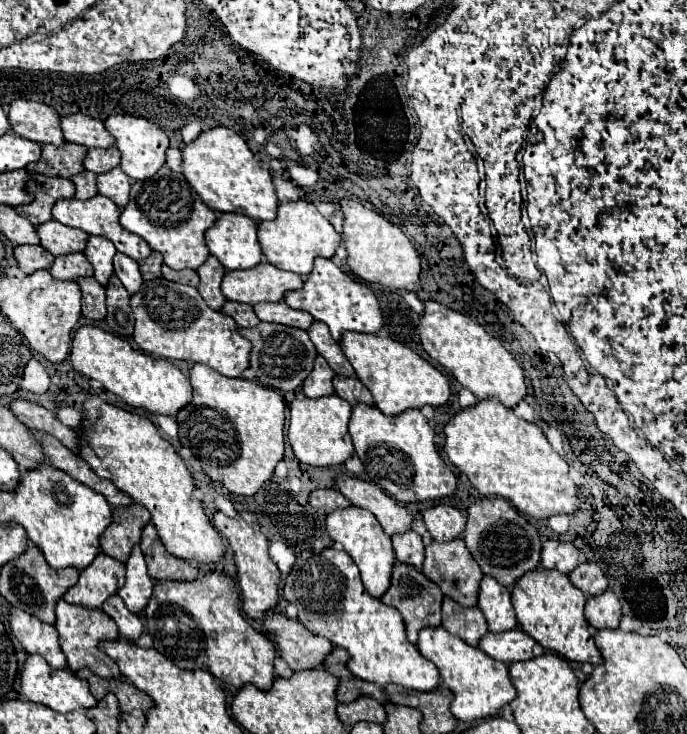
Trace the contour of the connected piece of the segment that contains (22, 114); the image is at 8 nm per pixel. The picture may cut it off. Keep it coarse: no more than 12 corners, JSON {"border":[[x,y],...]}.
{"border":[[10,103],[10,131],[64,145],[60,117],[44,103]]}

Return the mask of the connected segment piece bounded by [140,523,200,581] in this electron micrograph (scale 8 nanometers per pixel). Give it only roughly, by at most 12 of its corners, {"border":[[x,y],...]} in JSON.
{"border":[[148,523],[140,541],[152,579],[192,581],[198,567],[170,555]]}

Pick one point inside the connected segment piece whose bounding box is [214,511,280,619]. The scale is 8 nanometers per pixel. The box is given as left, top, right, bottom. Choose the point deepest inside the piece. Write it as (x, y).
(258, 577)

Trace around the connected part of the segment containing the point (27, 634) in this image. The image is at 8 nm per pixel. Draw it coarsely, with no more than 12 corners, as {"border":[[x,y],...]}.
{"border":[[8,607],[8,623],[26,653],[64,669],[54,625]]}

